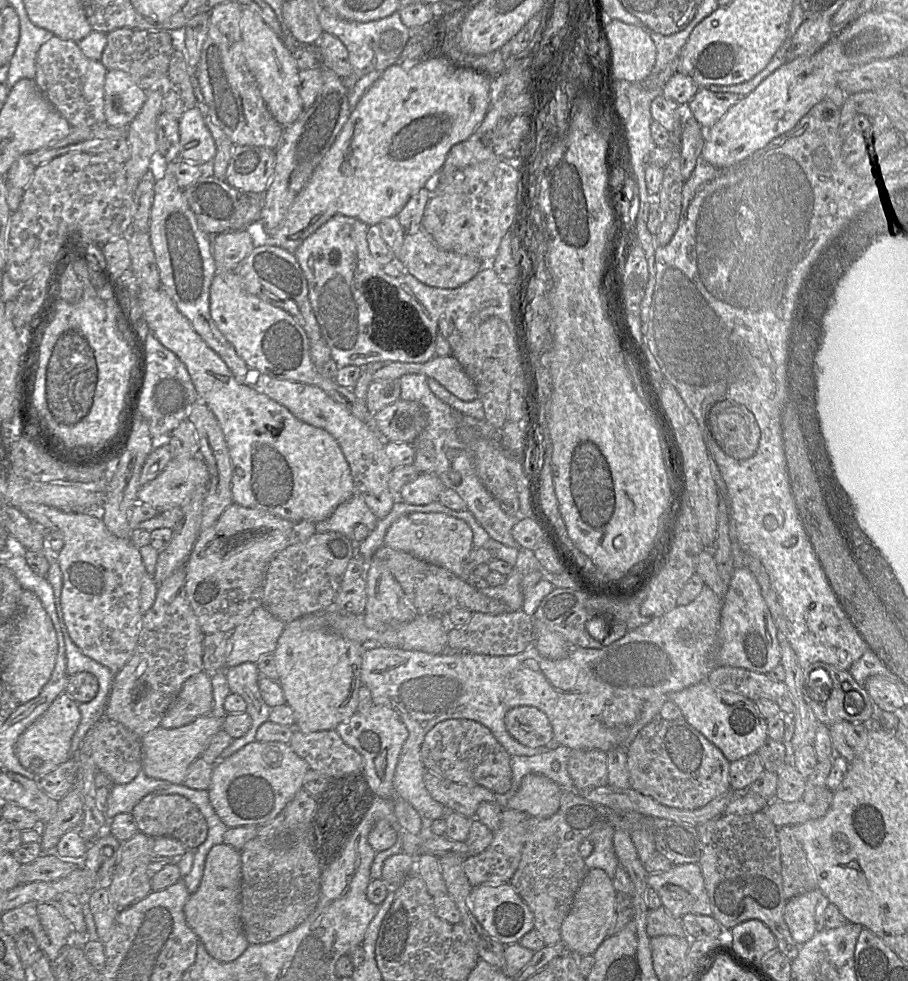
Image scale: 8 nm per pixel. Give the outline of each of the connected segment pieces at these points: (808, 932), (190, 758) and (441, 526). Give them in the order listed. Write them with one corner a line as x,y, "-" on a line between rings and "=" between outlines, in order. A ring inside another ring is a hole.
819,888
789,899
784,908
784,920
798,945
803,945
816,933
816,905
823,896
=
207,715
179,728
166,729
158,726
141,738
142,770
150,778
182,784
190,765
201,757
209,739
223,729
223,725
224,718
=
413,512
400,516
391,524
385,534
384,544
446,568
461,577
463,562
473,548
472,538
471,528
459,518
438,512

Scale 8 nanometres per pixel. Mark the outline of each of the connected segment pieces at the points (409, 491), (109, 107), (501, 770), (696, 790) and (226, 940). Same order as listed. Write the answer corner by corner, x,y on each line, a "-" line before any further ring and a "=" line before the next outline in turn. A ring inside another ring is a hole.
420,473
415,480
402,487
398,499
407,504
428,504
437,501
443,487
443,483
436,475
=
108,70
105,78
106,122
127,127
139,114
147,97
132,77
122,70
=
446,719
427,732
421,746
426,770
468,786
482,786
494,794
506,793
512,780
511,756
484,725
469,719
=
656,717
638,732
634,741
627,747
627,768
631,788
662,805
677,809
701,808
730,791
729,764
721,750
683,717
675,720
=
221,843
209,851
201,883
184,905
187,924
195,932
207,952
216,960
231,962
249,945
242,928
241,910
241,854
240,850

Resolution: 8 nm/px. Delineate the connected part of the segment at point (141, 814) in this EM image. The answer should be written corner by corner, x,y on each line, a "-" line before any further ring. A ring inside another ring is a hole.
150,793
134,807
132,815
139,831
153,838
171,837
177,839
188,849
198,848
208,835
207,821
198,807
179,794

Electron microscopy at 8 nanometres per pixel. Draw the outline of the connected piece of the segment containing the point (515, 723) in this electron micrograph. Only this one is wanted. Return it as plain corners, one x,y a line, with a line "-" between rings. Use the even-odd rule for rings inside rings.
515,706
504,717
508,733
520,744
539,748
553,739
552,726
544,712
533,706

